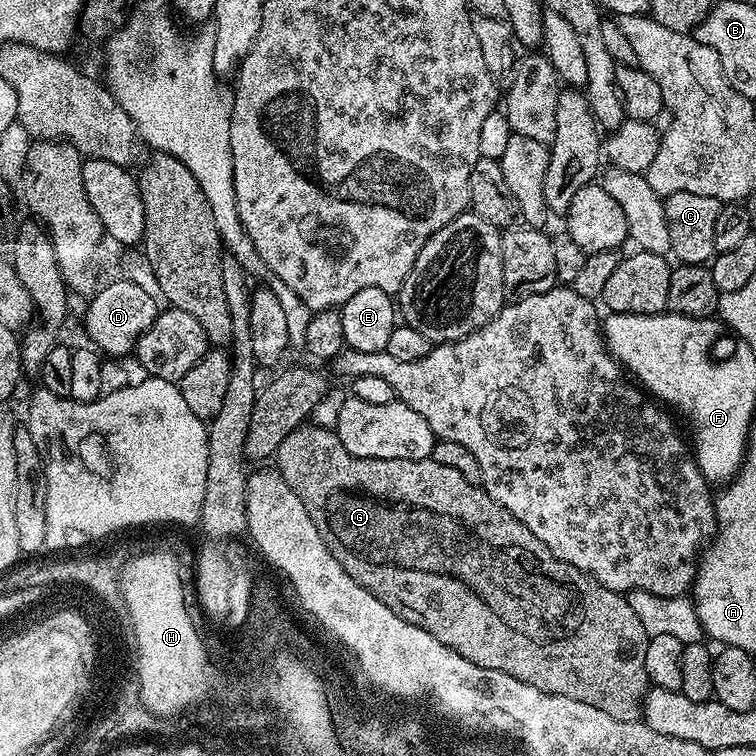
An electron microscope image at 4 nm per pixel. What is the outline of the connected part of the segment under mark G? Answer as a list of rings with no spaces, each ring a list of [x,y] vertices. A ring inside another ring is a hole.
[[[305,422],[292,433],[287,434],[281,445],[278,446],[274,455],[275,467],[280,473],[290,490],[298,494],[302,506],[306,506],[309,518],[318,526],[318,534],[322,534],[322,542],[336,552],[338,562],[358,586],[370,590],[398,618],[402,618],[407,624],[418,626],[426,630],[426,634],[432,634],[442,642],[442,646],[450,646],[462,658],[474,662],[483,668],[498,670],[518,678],[518,682],[526,682],[546,694],[554,694],[562,698],[574,698],[578,702],[586,702],[586,706],[594,706],[594,710],[602,710],[610,714],[610,718],[619,720],[640,720],[642,716],[642,697],[648,691],[648,675],[646,674],[646,646],[648,645],[648,634],[641,619],[634,614],[627,595],[610,590],[596,581],[595,576],[570,566],[570,562],[562,562],[542,543],[510,510],[498,506],[494,498],[485,492],[479,484],[466,482],[458,470],[450,466],[442,466],[442,462],[431,462],[428,460],[403,460],[402,458],[358,458],[351,456],[342,446],[342,442],[336,437],[331,428],[320,428],[315,422]]]

